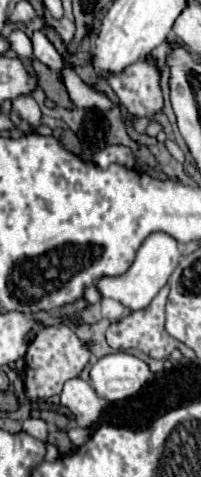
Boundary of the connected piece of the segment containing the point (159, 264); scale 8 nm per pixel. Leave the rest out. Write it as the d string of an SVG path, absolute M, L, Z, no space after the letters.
M154 232L138 248L136 258L134 258L134 264L122 276L98 280L98 290L100 290L102 298L118 300L126 308L130 308L130 310L142 310L166 286L166 282L168 282L172 270L178 266L180 258L182 258L180 246L178 246L178 242L172 236L166 234L166 232Z

